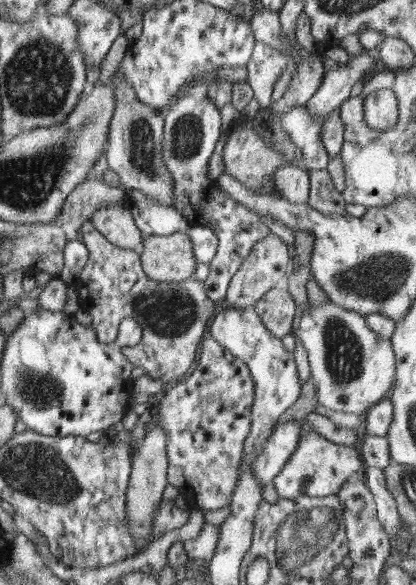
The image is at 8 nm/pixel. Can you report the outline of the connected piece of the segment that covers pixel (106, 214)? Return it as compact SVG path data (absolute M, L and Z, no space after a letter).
M119 205L96 210L90 218L98 232L111 244L125 250L143 252L141 232L138 230L130 210Z

